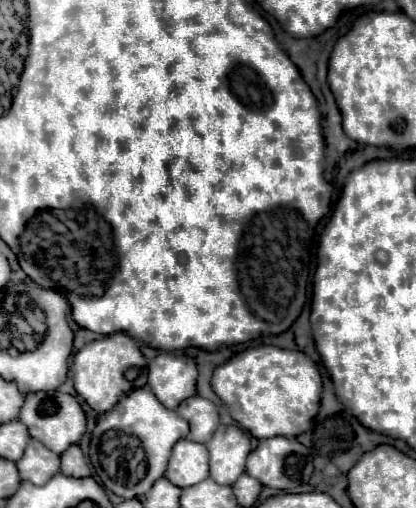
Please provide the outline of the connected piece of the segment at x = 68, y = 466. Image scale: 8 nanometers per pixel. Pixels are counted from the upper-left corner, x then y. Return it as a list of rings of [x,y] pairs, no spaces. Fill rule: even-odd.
[[[71,445],[65,453],[61,453],[61,473],[67,477],[87,477],[89,467],[83,459],[79,445]]]

